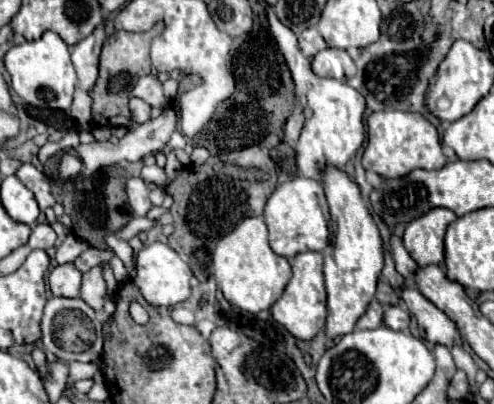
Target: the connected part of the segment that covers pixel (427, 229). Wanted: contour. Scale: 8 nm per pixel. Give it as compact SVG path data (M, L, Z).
M433 208L421 218L407 224L403 234L403 246L419 268L445 264L445 230L455 220L455 212L447 208Z

